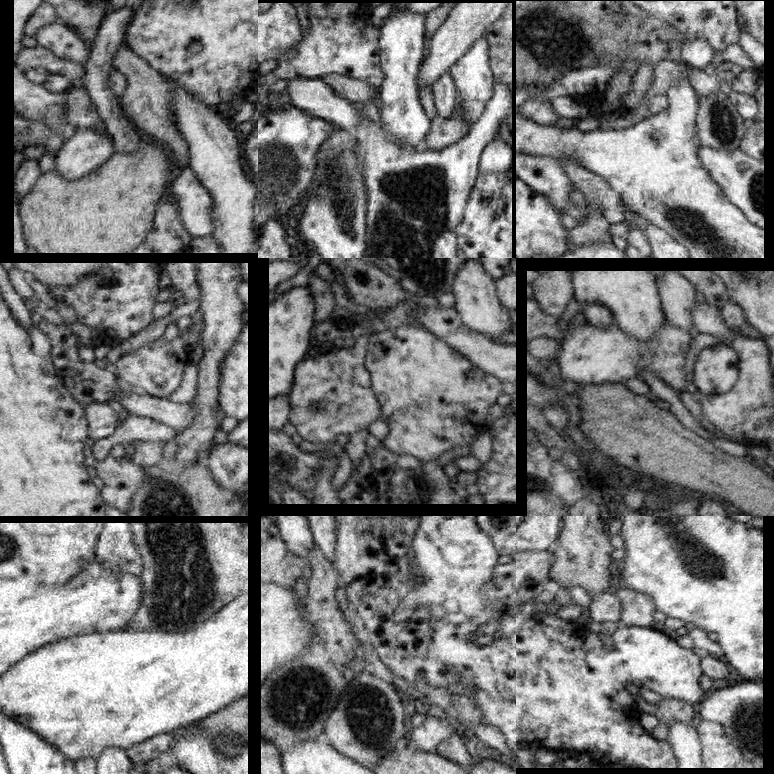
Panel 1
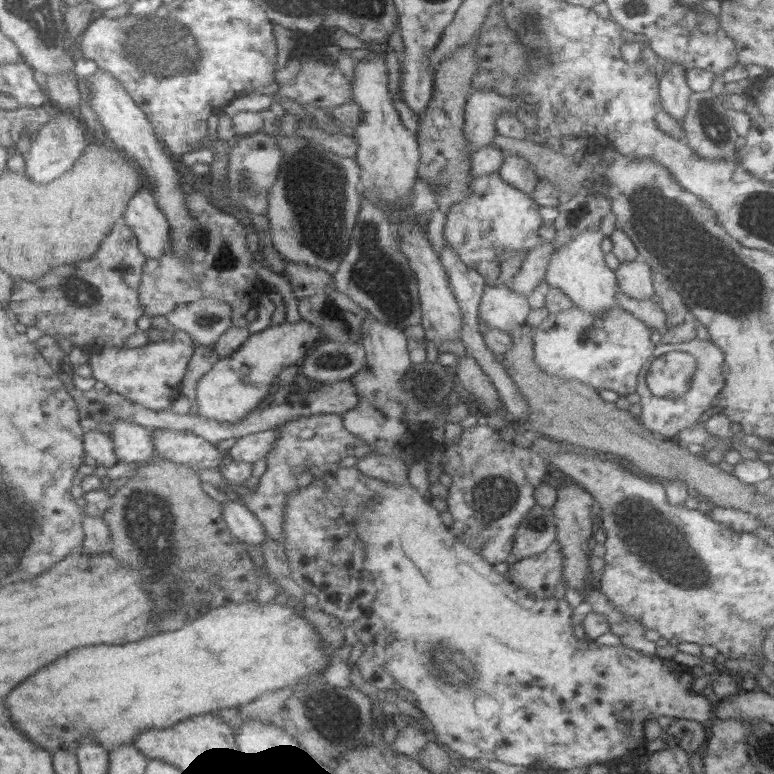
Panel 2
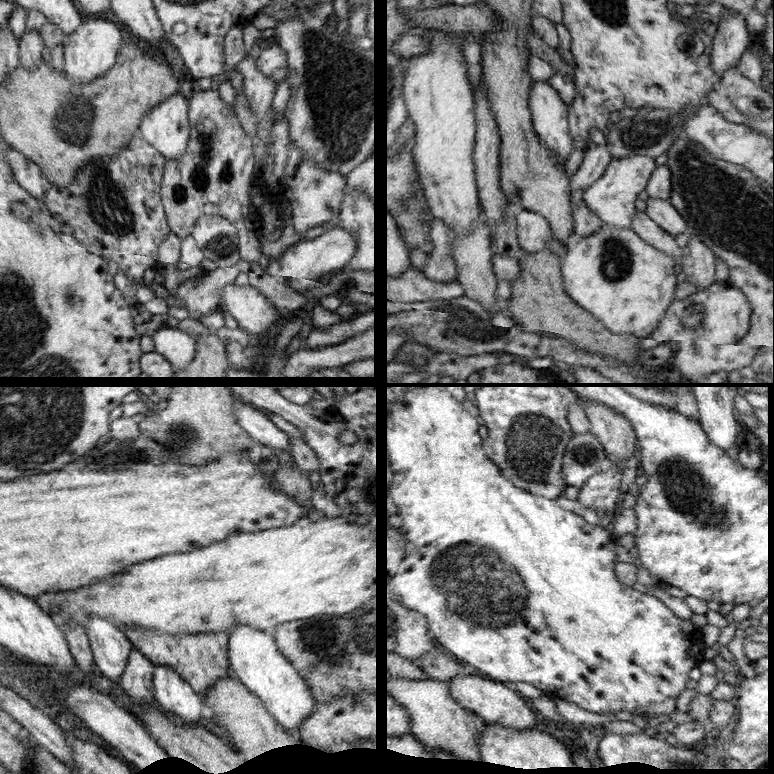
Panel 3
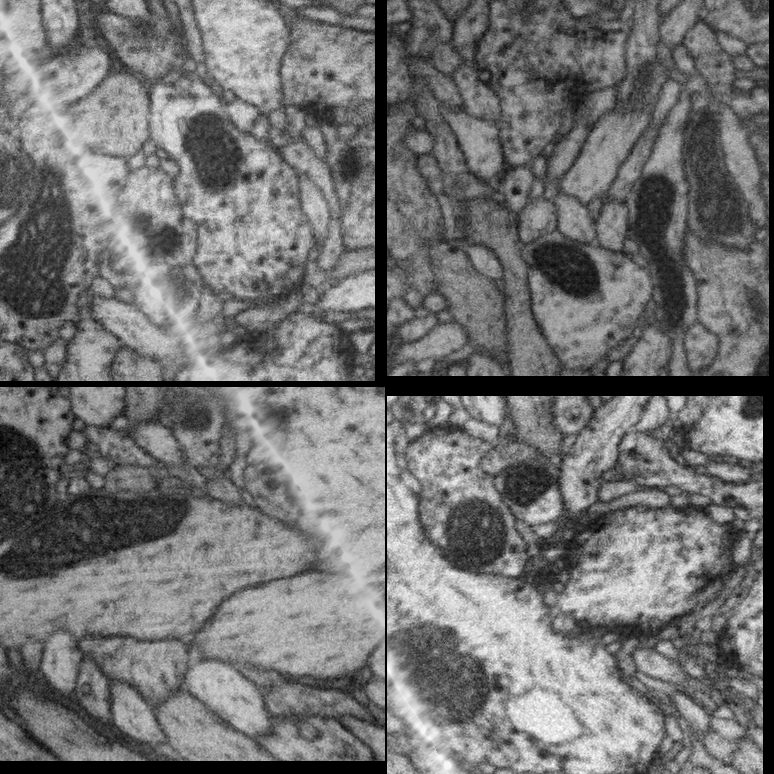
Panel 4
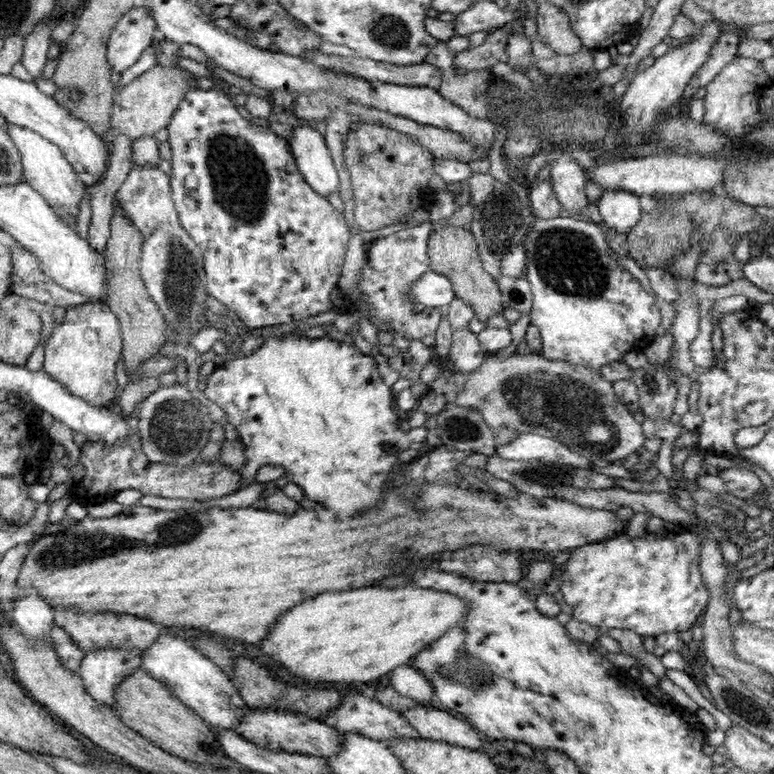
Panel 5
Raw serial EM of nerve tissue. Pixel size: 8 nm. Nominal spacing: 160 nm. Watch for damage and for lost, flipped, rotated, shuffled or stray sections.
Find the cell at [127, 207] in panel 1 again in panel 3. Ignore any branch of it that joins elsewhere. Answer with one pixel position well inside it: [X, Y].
[48, 118]

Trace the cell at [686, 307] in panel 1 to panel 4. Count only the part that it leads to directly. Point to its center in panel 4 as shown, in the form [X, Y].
[612, 226]

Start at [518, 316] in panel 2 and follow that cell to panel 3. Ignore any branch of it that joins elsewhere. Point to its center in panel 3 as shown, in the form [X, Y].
[533, 233]

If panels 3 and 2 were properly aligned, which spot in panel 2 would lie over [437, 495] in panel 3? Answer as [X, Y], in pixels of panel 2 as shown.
[394, 573]

